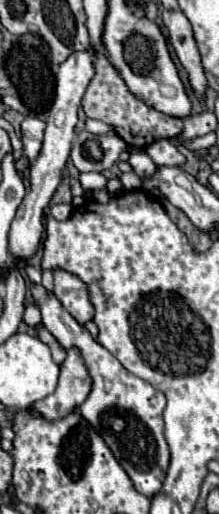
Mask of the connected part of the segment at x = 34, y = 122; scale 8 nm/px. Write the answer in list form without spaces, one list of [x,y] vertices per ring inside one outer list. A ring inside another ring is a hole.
[[[26,116],[26,120],[21,123],[22,152],[28,156],[28,160],[36,160],[40,148],[42,148],[42,138],[44,138],[44,122],[36,116]]]

